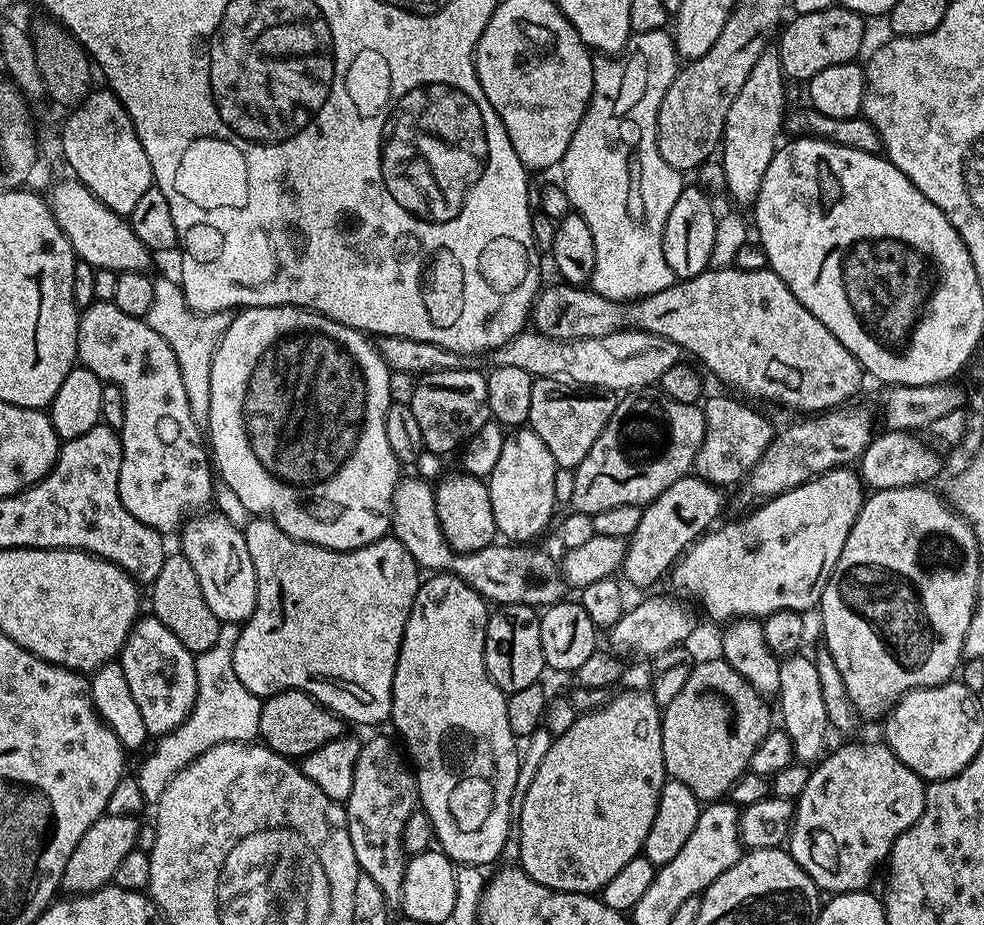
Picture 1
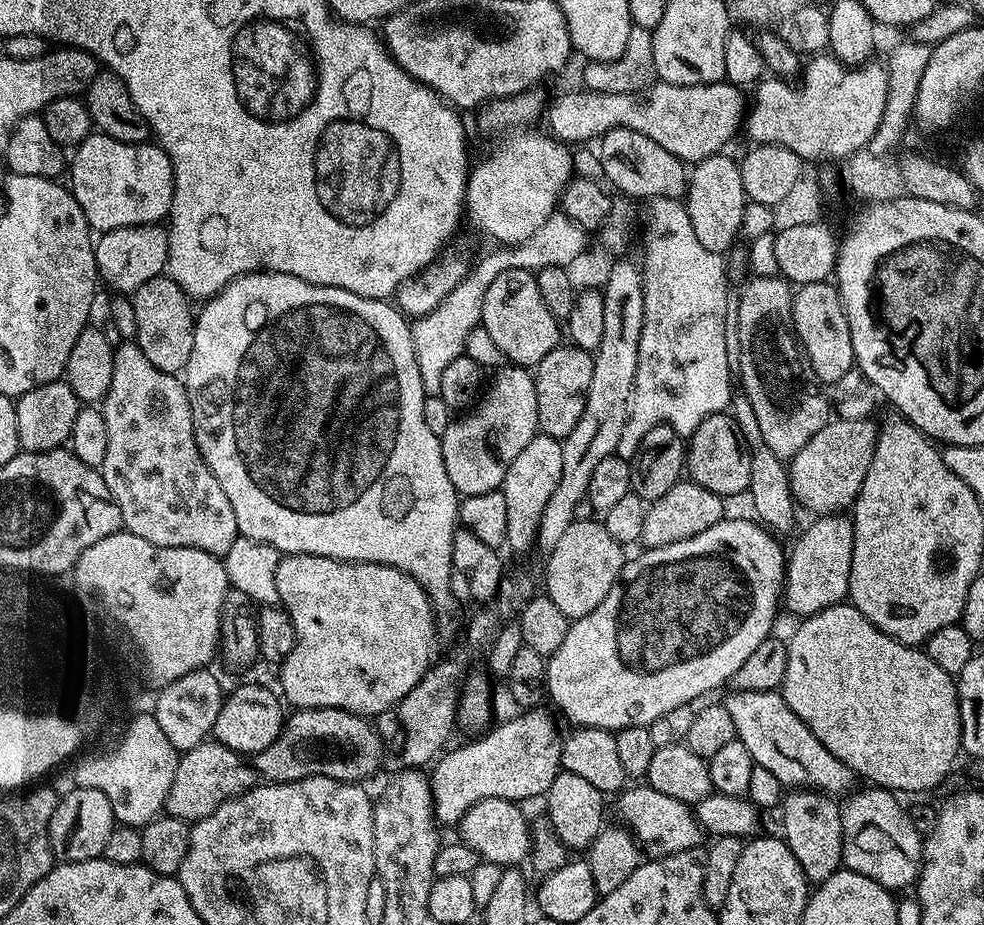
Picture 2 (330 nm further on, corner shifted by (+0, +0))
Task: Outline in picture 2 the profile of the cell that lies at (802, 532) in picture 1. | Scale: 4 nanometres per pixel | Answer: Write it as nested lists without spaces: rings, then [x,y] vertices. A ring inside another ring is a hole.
[[[725,518],[718,521],[710,530],[702,530],[702,534],[694,534],[694,538],[686,538],[686,542],[670,542],[670,546],[658,546],[657,548],[644,548],[641,556],[636,556],[625,563],[616,579],[616,585],[582,618],[571,621],[566,630],[566,638],[554,654],[547,657],[548,682],[546,696],[556,703],[555,711],[561,717],[572,723],[576,728],[606,728],[619,730],[622,728],[639,728],[652,724],[662,714],[670,714],[670,710],[683,704],[696,702],[699,696],[712,692],[715,688],[727,685],[732,675],[743,666],[750,658],[750,654],[762,645],[762,642],[773,635],[772,623],[776,620],[776,611],[782,608],[782,593],[784,591],[784,574],[786,571],[786,548],[781,541],[773,536],[763,524],[755,519],[731,520]]]

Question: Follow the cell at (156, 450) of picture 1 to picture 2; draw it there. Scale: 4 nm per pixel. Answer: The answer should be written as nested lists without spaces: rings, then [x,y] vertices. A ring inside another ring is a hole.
[[[134,342],[120,343],[114,348],[114,374],[102,399],[102,411],[106,418],[106,458],[98,471],[122,514],[122,525],[127,532],[154,542],[154,546],[197,548],[223,558],[240,535],[238,522],[226,490],[222,490],[198,450],[192,403],[183,379],[158,370]]]

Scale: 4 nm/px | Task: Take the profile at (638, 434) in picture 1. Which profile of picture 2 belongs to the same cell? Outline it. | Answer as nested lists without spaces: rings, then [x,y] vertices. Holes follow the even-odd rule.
[[[719,412],[713,416],[707,416],[702,422],[702,426],[698,426],[698,430],[692,433],[686,444],[686,472],[687,475],[698,486],[706,486],[706,490],[710,490],[714,494],[718,494],[721,498],[729,498],[728,496],[736,496],[747,493],[748,483],[752,475],[750,474],[751,454],[748,451],[748,445],[745,444],[743,438],[739,434],[739,428],[735,424],[731,415]]]

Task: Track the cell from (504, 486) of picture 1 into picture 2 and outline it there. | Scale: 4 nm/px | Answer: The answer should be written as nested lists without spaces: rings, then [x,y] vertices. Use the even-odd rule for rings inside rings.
[[[537,434],[533,440],[526,442],[526,447],[514,462],[510,462],[510,470],[506,470],[506,478],[502,491],[506,498],[506,538],[507,547],[516,552],[524,552],[533,547],[542,522],[542,512],[546,510],[546,502],[558,486],[558,478],[562,478],[562,443],[553,436]]]

